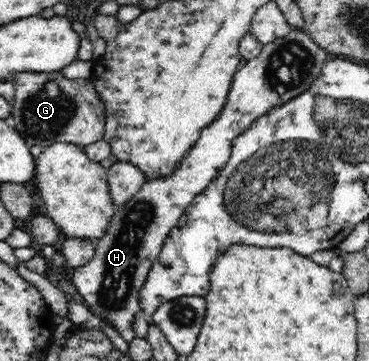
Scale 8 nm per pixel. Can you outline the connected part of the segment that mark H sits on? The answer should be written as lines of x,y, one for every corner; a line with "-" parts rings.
290,27
287,35
272,40
263,45
261,52
248,60
242,68
234,74
231,90
227,96
225,106
219,116
207,128
201,130
201,136
191,148
189,154
177,164
176,172
165,179
147,180
143,187
125,205
116,208
115,214
109,221
105,236
95,242
96,249
93,258
83,266
74,268
72,285
85,299
87,307
93,315
101,320
109,320
111,326
126,340
131,342
137,336
133,332
132,324
137,313
141,311
140,290
147,278
148,272
163,248
169,232
175,228
177,221
183,216
185,208
189,207
205,188
209,188
211,181
221,174
221,170
231,156
233,139
250,127
250,124
259,116
267,114
273,107
281,106
284,102
299,96
312,86
312,82
319,76
321,68
327,62
327,53
313,42
313,39
301,29

